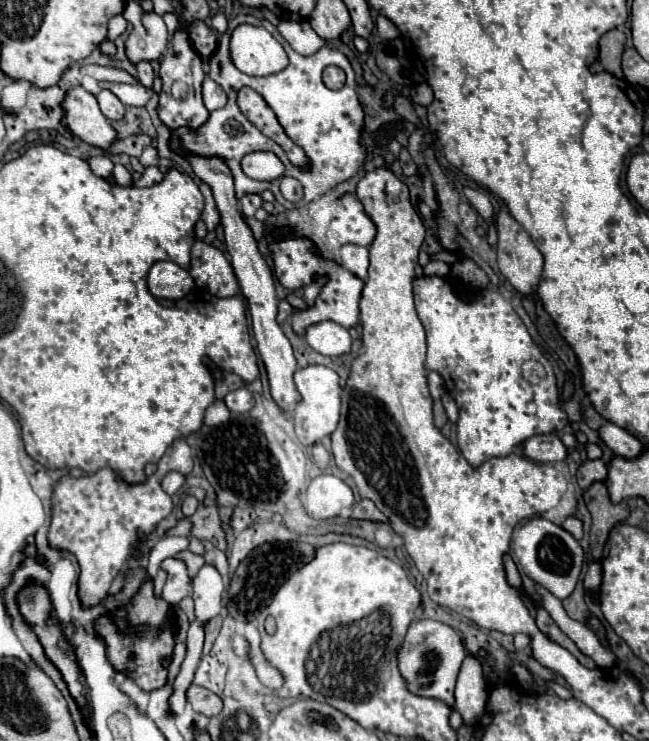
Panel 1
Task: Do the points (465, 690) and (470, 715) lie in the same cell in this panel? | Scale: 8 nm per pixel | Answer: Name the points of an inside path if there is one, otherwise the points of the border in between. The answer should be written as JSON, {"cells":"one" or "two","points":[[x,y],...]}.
{"cells":"one","points":[[465,706]]}

